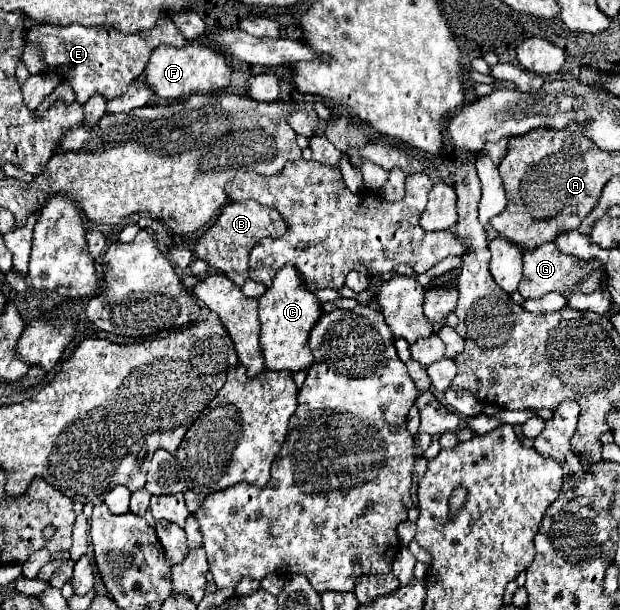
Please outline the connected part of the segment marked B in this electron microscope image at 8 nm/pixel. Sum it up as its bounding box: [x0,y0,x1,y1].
[195,200,287,286]

